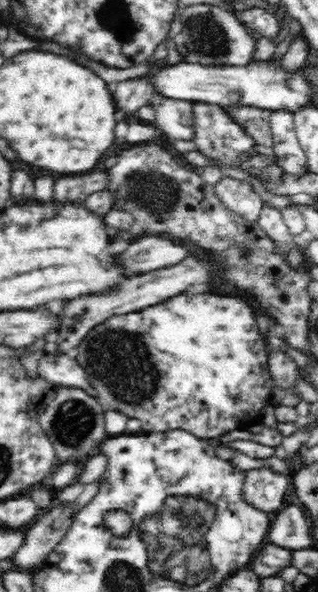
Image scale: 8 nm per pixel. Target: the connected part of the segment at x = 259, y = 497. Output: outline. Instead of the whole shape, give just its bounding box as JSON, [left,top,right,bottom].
[244,468,291,514]

